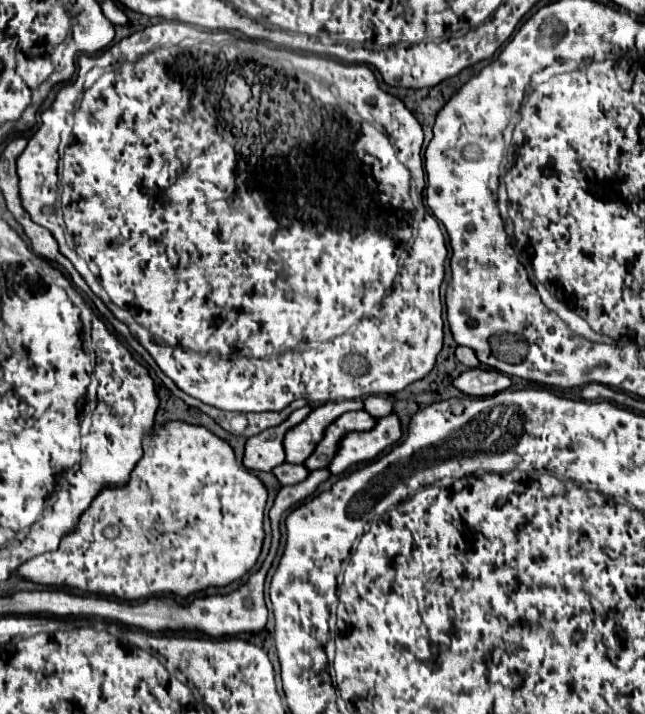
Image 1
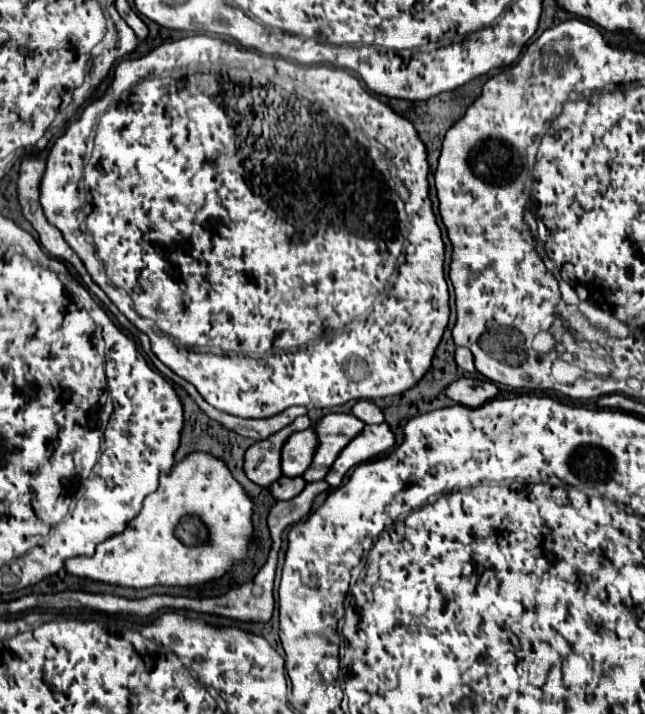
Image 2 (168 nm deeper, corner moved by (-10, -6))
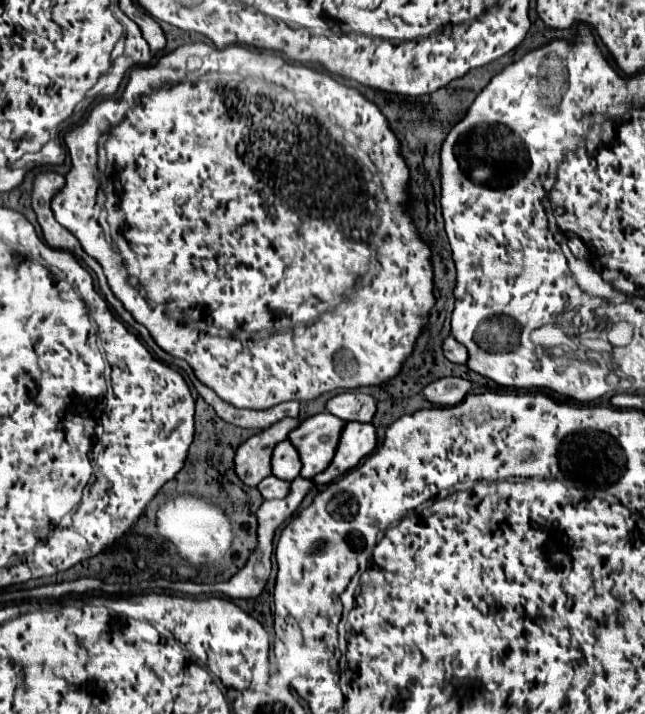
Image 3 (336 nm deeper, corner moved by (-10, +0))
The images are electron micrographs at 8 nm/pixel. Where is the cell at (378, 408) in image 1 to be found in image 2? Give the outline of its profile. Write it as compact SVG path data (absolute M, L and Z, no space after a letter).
M360 400L360 402L356 402L356 404L352 406L352 414L354 414L358 420L362 420L364 424L382 424L382 422L384 422L382 410L380 410L374 402L370 402L370 400Z

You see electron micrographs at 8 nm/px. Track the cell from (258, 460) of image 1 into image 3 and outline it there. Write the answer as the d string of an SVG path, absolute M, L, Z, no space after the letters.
M286 418L282 422L276 422L268 430L262 430L260 434L248 438L238 450L236 450L236 474L242 478L246 486L258 486L264 478L272 474L270 458L274 446L288 438L288 434L300 424L300 418Z

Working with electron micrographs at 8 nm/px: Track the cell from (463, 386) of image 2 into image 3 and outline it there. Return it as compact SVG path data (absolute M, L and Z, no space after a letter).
M440 378L424 388L424 396L432 404L442 404L442 406L454 406L462 402L462 398L474 388L474 382L464 380L464 378Z

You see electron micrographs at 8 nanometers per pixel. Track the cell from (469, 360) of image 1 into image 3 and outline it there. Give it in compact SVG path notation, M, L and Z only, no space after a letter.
M448 336L444 340L444 354L450 362L456 362L456 364L466 364L468 360L468 350L466 346L462 346L460 342L456 342L452 336Z

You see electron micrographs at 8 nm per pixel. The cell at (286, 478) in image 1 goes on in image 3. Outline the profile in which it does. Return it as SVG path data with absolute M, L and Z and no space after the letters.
M268 476L262 480L262 484L258 484L260 494L264 496L264 500L274 500L274 498L286 498L290 492L290 484L288 480L280 480L276 476Z

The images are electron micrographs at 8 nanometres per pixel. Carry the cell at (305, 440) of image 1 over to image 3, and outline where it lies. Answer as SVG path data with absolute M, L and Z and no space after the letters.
M282 440L272 454L272 474L282 480L294 480L300 474L302 462L298 450L292 446L292 442Z

